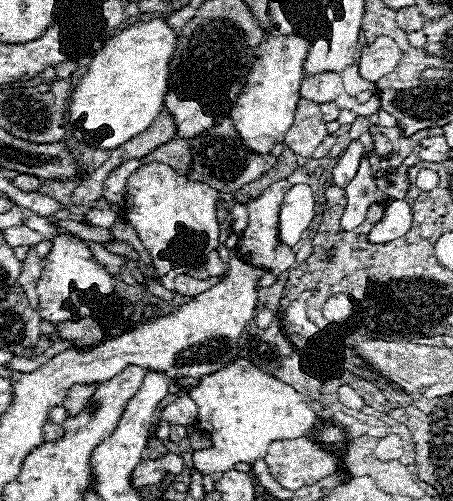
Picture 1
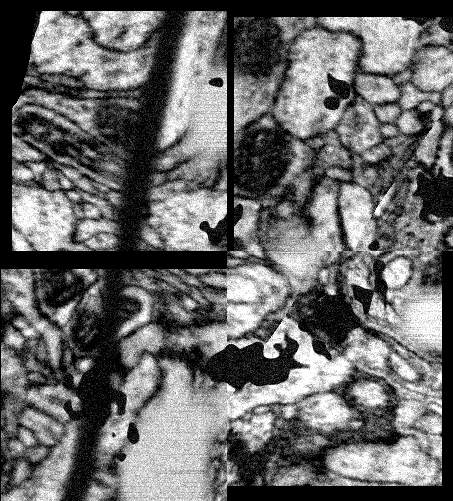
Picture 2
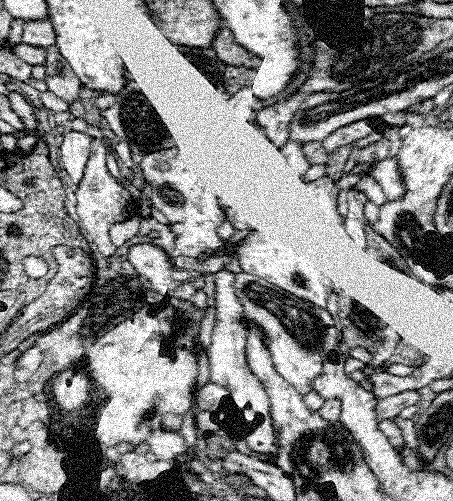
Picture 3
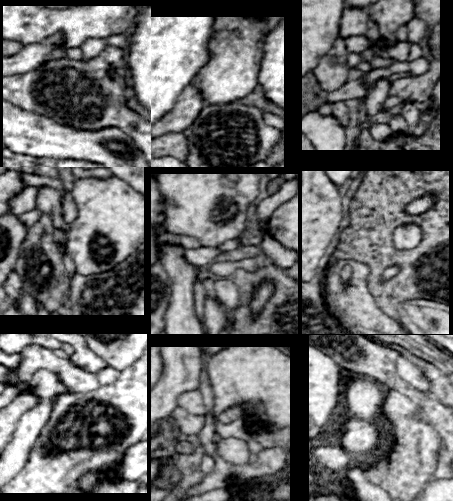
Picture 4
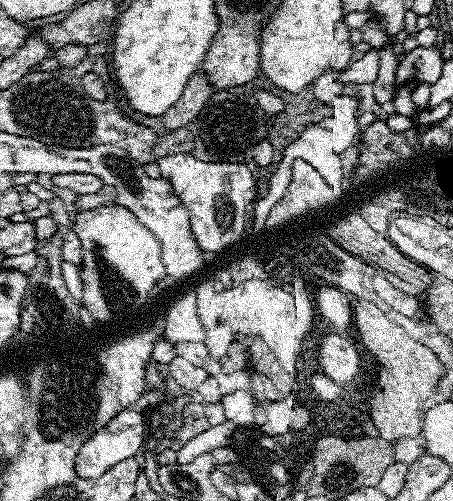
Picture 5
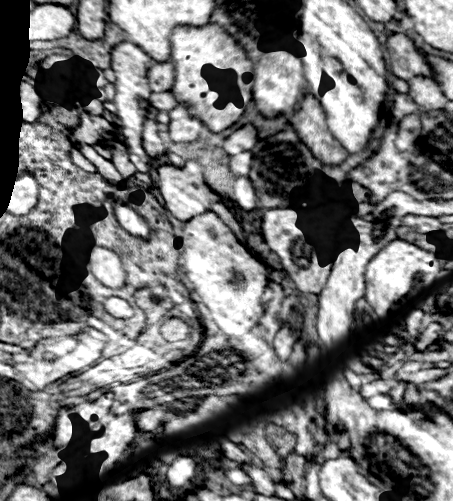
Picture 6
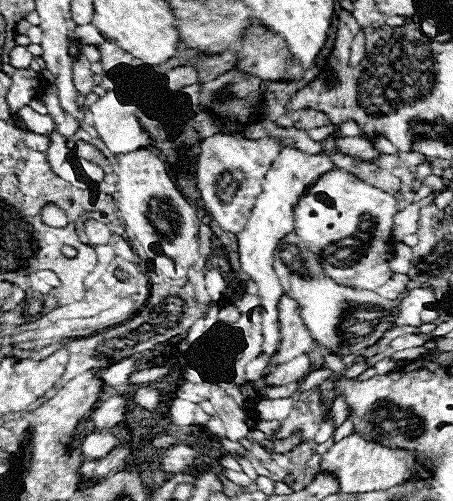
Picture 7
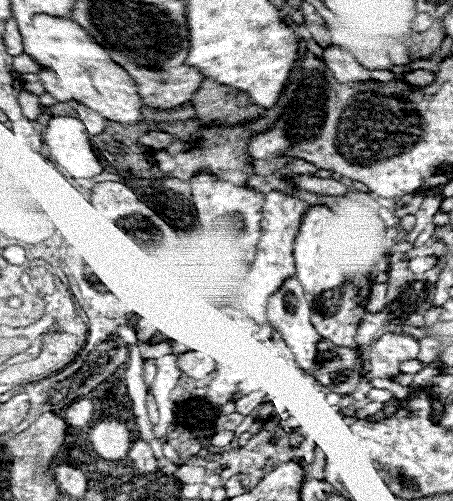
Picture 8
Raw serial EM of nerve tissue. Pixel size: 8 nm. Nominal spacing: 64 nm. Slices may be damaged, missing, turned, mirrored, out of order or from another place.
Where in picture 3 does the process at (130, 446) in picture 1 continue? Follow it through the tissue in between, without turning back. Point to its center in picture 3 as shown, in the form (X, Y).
(227, 352)

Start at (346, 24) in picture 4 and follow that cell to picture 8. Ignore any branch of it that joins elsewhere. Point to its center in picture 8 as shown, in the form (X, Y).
(13, 46)

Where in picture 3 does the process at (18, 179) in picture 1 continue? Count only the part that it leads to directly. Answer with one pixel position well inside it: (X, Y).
(349, 134)

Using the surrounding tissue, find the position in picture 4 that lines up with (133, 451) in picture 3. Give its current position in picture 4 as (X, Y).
(271, 449)

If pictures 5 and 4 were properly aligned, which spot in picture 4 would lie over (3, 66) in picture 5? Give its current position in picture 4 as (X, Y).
(26, 50)

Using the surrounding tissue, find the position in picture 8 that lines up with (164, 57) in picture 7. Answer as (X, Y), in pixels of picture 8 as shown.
(136, 123)

